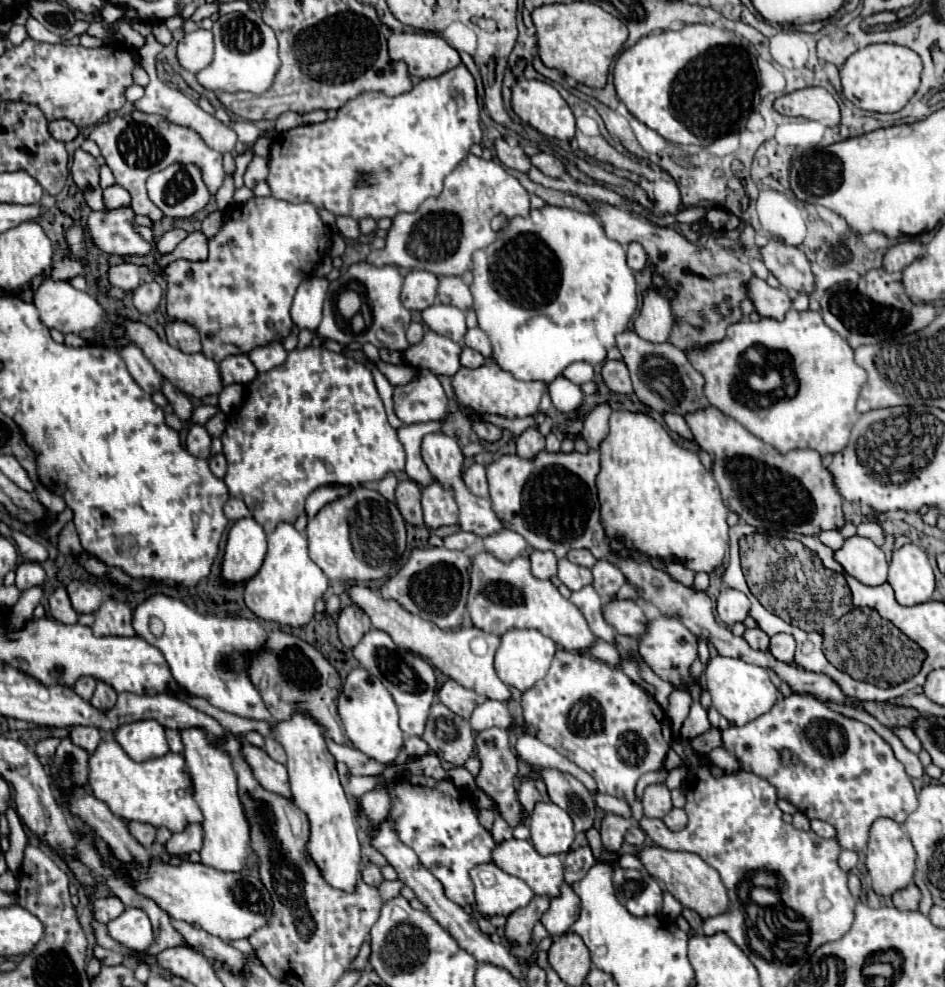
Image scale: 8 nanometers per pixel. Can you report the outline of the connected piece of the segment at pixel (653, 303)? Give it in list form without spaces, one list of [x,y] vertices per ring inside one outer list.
[[[647,288],[643,294],[643,306],[633,322],[633,330],[649,342],[665,342],[671,334],[673,318],[669,302],[657,294],[655,288]]]

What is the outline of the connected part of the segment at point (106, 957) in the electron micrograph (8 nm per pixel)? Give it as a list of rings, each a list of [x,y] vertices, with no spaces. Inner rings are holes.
[[[95,946],[95,958],[101,960],[101,964],[105,966],[117,966],[117,964],[123,964],[123,954],[121,952],[113,952],[113,950],[105,950],[103,946]]]

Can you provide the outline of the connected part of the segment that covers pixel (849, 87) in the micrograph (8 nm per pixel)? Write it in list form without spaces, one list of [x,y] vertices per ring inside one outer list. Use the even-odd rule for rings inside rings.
[[[871,44],[851,54],[841,66],[843,96],[861,110],[899,112],[919,88],[921,70],[921,58],[913,50],[897,44]]]

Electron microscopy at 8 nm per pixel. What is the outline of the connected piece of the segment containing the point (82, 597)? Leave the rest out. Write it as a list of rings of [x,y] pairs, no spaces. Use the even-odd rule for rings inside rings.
[[[73,580],[67,586],[67,592],[77,614],[93,614],[103,602],[103,592],[91,582]]]

